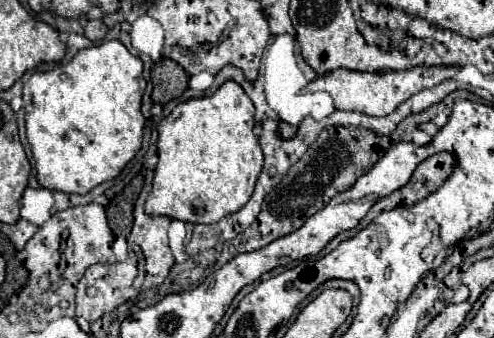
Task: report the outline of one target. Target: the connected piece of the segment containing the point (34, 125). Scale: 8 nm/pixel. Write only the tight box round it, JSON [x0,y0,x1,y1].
[23,39,145,195]

